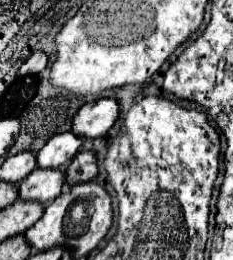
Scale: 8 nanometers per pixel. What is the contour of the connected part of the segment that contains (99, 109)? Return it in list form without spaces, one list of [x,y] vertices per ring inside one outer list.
[[[114,97],[86,103],[74,115],[72,131],[80,133],[80,137],[90,137],[90,139],[102,137],[116,123],[118,115],[120,115],[120,107]]]

